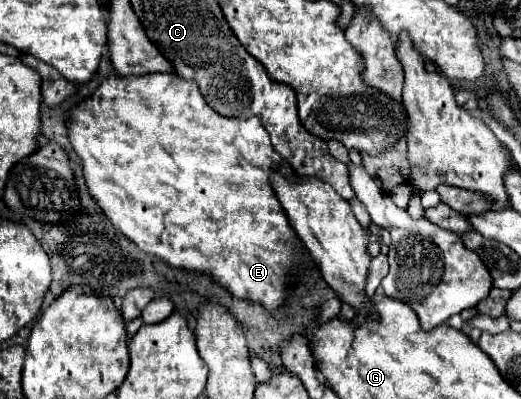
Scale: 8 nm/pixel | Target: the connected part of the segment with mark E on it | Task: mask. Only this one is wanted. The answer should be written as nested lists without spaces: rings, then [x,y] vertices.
[[[156,72],[156,74],[126,76],[126,78],[122,78],[118,74],[110,74],[88,98],[80,100],[74,108],[68,110],[68,138],[70,138],[74,152],[80,158],[84,180],[86,180],[90,196],[102,208],[106,218],[124,236],[128,236],[140,250],[150,252],[172,266],[186,268],[190,272],[206,272],[216,282],[226,286],[236,298],[248,298],[252,302],[262,302],[262,306],[268,312],[272,312],[272,314],[278,312],[278,306],[286,300],[288,278],[292,276],[296,262],[300,262],[300,258],[302,258],[302,248],[300,248],[300,242],[298,242],[298,238],[296,238],[296,234],[294,234],[294,230],[292,230],[292,226],[282,210],[282,204],[278,202],[276,192],[270,184],[270,170],[284,170],[284,174],[288,174],[292,168],[275,151],[270,138],[268,138],[268,132],[260,124],[260,118],[252,116],[248,120],[240,120],[240,118],[224,118],[224,116],[216,114],[204,102],[196,82],[184,80],[176,74]]]

